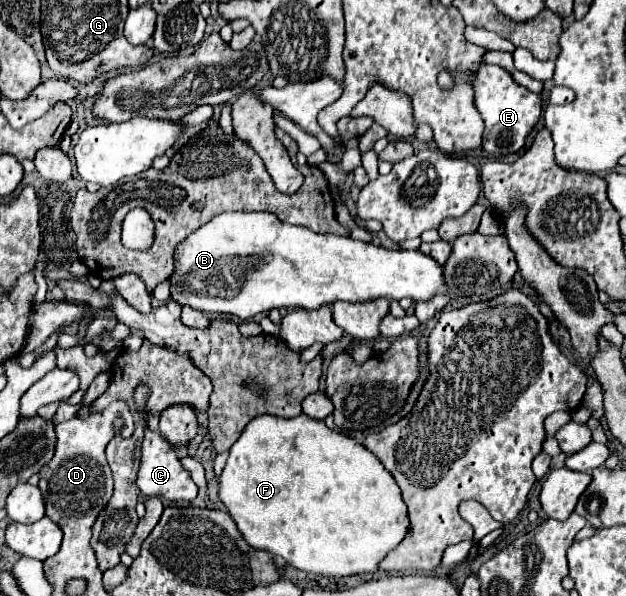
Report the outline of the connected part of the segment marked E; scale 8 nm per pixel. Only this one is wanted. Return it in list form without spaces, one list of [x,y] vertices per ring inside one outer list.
[[[482,62],[478,70],[472,74],[472,90],[474,90],[474,106],[482,114],[486,124],[482,148],[494,156],[518,152],[526,144],[528,134],[532,132],[534,124],[540,118],[542,112],[540,96],[516,84],[510,72],[506,72],[502,66],[486,62]]]

